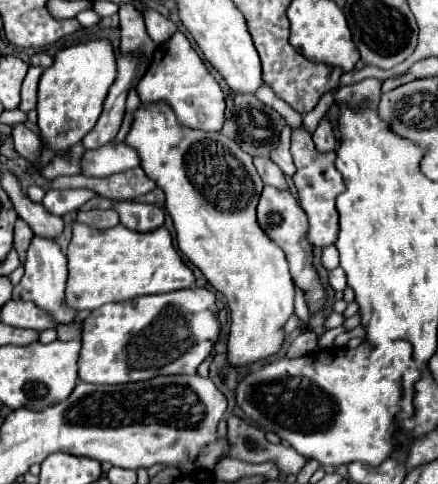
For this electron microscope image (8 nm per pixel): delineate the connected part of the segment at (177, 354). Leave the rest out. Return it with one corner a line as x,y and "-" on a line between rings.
192,286
188,290
150,294
126,302
104,304
84,320
78,376
82,382
90,384
126,384
126,382
142,382
146,378
156,378
156,376
196,374
200,362
210,356
212,346
218,340
218,334
220,334
220,322
218,322
216,296
206,288

